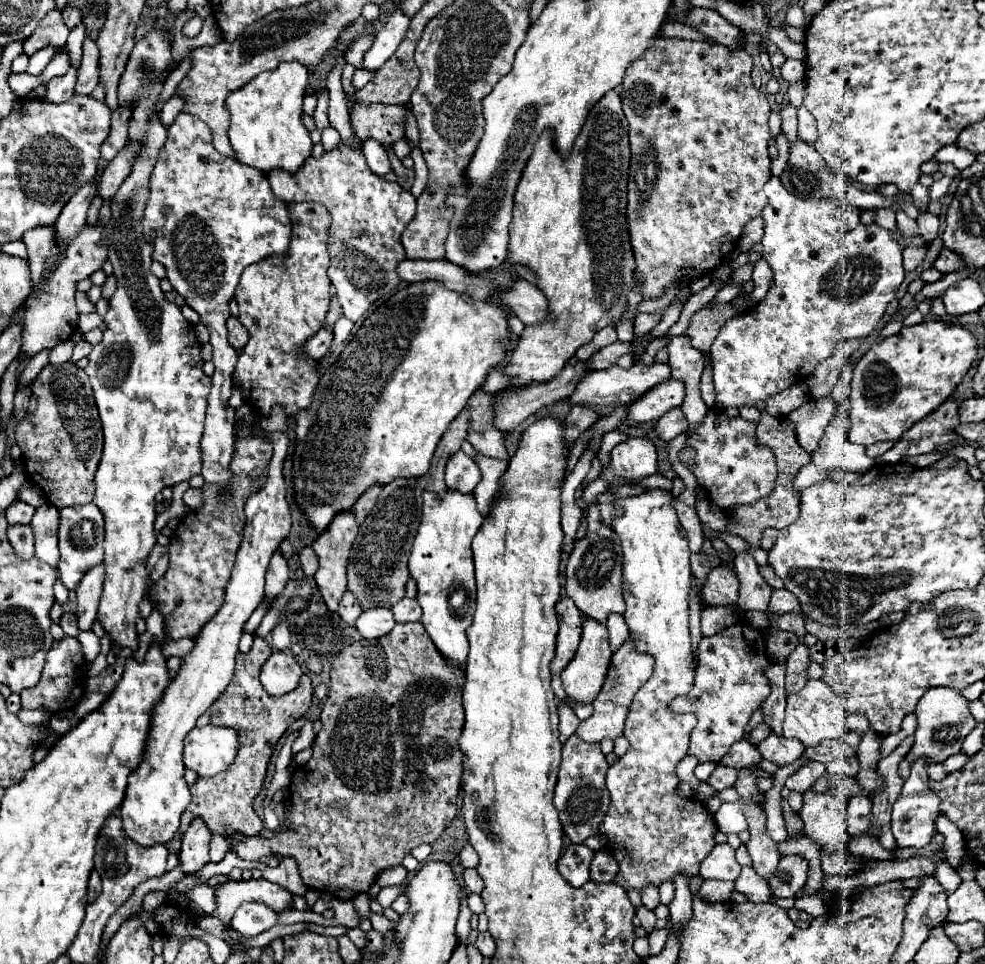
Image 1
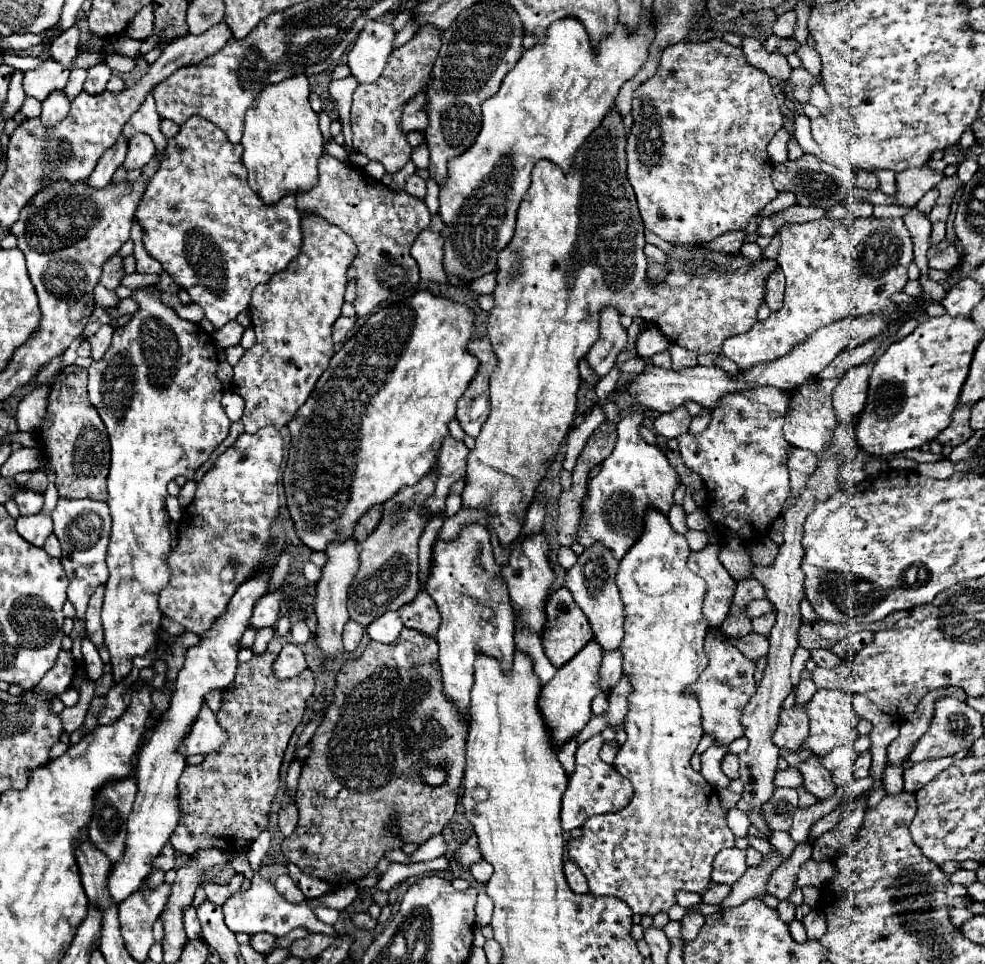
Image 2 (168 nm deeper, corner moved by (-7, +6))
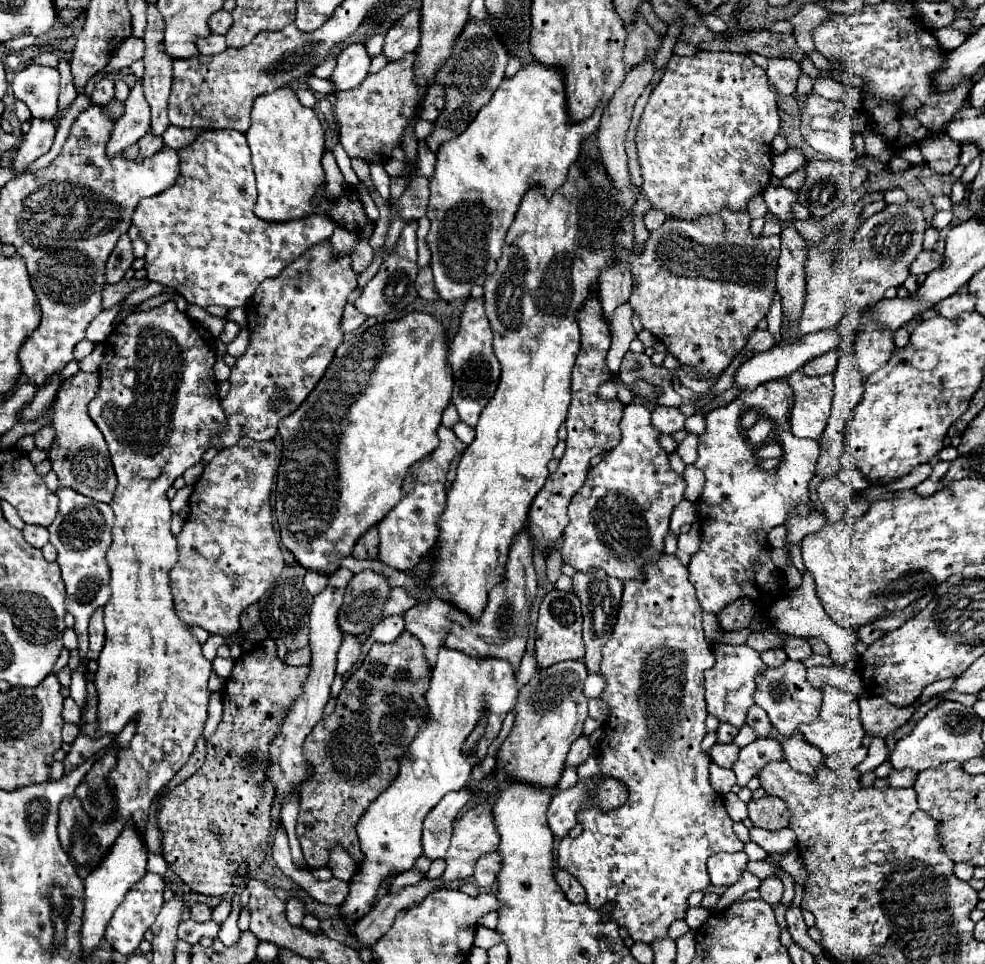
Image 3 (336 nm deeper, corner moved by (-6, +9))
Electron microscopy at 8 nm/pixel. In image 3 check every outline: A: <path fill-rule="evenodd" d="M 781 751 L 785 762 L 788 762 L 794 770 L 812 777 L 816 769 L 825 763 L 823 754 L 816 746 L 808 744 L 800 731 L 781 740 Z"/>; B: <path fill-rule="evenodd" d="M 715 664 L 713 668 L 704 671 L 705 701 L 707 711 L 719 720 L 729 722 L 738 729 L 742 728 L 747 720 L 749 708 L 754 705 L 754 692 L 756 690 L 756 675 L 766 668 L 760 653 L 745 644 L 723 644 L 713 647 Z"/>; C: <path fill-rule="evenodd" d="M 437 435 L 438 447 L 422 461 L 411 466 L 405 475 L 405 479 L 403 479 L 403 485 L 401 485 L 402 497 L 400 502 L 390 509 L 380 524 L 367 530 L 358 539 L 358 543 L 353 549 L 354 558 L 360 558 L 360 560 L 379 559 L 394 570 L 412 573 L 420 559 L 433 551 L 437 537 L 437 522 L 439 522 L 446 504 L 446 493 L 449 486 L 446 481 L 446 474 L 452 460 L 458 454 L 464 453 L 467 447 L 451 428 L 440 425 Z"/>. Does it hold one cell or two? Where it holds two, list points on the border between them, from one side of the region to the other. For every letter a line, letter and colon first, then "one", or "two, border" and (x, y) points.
A: one
B: one
C: two, border (377, 526), (378, 542), (377, 558)

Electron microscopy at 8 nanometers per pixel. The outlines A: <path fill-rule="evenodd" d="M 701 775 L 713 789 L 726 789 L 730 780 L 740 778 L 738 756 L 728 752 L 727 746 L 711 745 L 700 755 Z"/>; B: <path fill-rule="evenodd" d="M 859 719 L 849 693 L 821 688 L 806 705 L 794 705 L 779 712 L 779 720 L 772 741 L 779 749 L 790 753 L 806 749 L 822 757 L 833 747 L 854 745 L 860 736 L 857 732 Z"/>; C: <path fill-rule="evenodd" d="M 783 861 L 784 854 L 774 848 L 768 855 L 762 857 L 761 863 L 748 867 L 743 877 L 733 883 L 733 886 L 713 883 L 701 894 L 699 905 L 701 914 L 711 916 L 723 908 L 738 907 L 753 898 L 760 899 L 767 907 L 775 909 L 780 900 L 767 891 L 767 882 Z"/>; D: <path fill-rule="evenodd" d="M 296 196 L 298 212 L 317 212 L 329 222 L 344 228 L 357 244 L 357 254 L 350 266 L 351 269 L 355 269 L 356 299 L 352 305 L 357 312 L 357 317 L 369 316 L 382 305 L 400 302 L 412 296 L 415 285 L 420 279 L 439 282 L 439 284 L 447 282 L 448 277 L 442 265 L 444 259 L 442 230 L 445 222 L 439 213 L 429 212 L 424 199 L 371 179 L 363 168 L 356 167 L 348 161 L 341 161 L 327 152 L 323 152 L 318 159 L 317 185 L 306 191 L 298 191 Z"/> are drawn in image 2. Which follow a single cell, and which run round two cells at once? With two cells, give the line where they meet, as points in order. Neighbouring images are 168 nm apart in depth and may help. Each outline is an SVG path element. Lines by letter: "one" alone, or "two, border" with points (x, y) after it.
A: two, border (728, 752), (721, 760), (720, 769), (730, 779)
B: two, border (804, 706), (803, 709), (808, 728), (805, 737), (801, 741), (800, 746), (802, 748)
C: two, border (732, 886), (722, 903), (717, 905), (701, 903)
D: two, border (432, 214), (428, 225), (416, 235), (410, 249), (410, 254), (418, 267), (420, 278)

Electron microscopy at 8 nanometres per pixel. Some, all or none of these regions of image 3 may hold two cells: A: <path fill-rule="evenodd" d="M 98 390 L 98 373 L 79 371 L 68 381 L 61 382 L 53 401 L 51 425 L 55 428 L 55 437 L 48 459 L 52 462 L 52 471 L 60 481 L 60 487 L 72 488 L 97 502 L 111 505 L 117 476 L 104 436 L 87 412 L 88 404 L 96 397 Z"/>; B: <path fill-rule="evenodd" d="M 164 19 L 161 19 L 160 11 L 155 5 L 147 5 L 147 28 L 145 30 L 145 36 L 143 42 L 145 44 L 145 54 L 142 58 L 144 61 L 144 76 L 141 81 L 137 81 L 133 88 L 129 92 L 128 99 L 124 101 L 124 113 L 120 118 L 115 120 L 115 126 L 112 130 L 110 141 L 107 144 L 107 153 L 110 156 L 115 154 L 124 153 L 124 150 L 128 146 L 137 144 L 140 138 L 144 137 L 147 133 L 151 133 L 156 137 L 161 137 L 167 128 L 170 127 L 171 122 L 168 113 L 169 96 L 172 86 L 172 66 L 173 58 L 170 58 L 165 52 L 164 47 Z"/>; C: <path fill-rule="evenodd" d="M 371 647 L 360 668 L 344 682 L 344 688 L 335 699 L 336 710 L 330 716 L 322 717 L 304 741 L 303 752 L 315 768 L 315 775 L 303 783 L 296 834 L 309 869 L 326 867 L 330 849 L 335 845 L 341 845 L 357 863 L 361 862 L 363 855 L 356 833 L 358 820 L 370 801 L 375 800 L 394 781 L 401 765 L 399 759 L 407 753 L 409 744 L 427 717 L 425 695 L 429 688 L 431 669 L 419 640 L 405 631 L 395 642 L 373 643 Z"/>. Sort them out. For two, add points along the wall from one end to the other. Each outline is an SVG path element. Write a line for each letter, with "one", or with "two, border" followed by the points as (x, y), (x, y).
A: one
B: two, border (141, 81), (144, 97), (150, 109), (149, 132)
C: one

